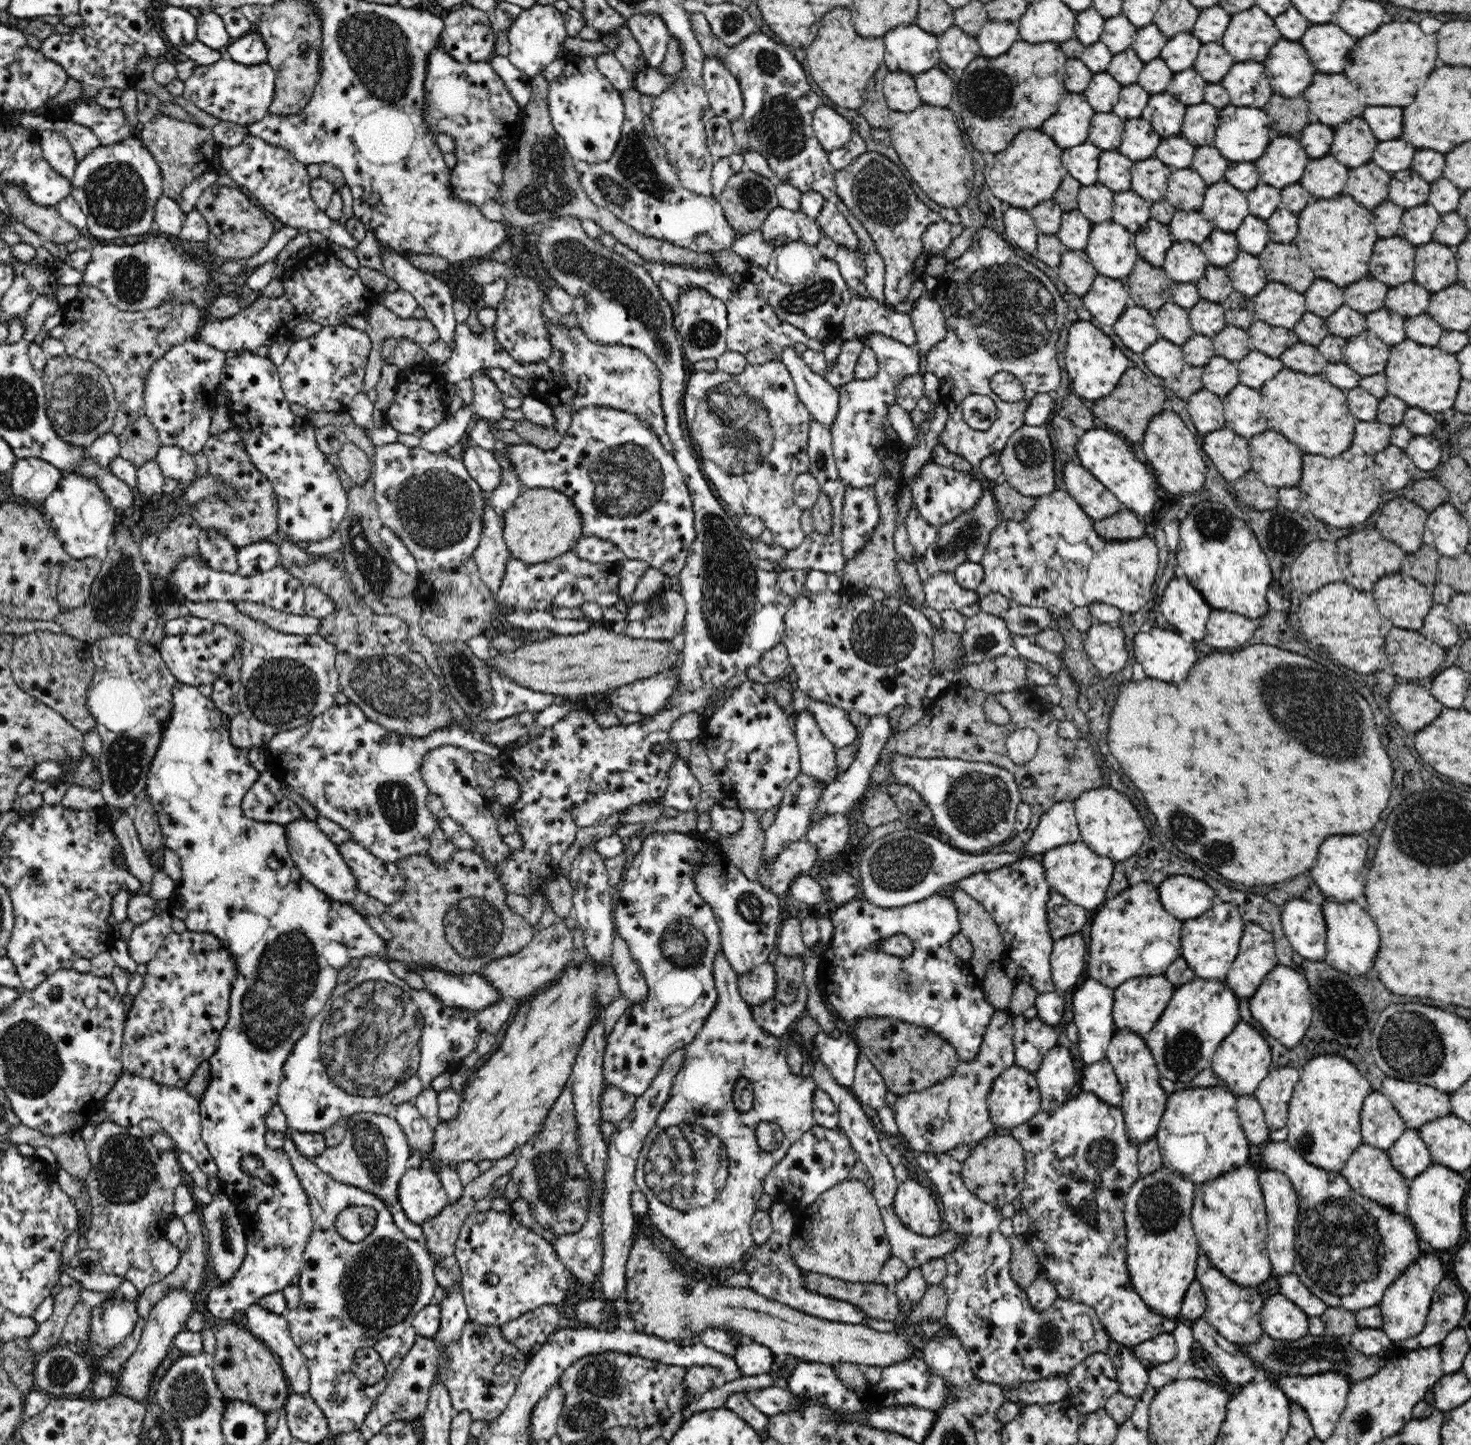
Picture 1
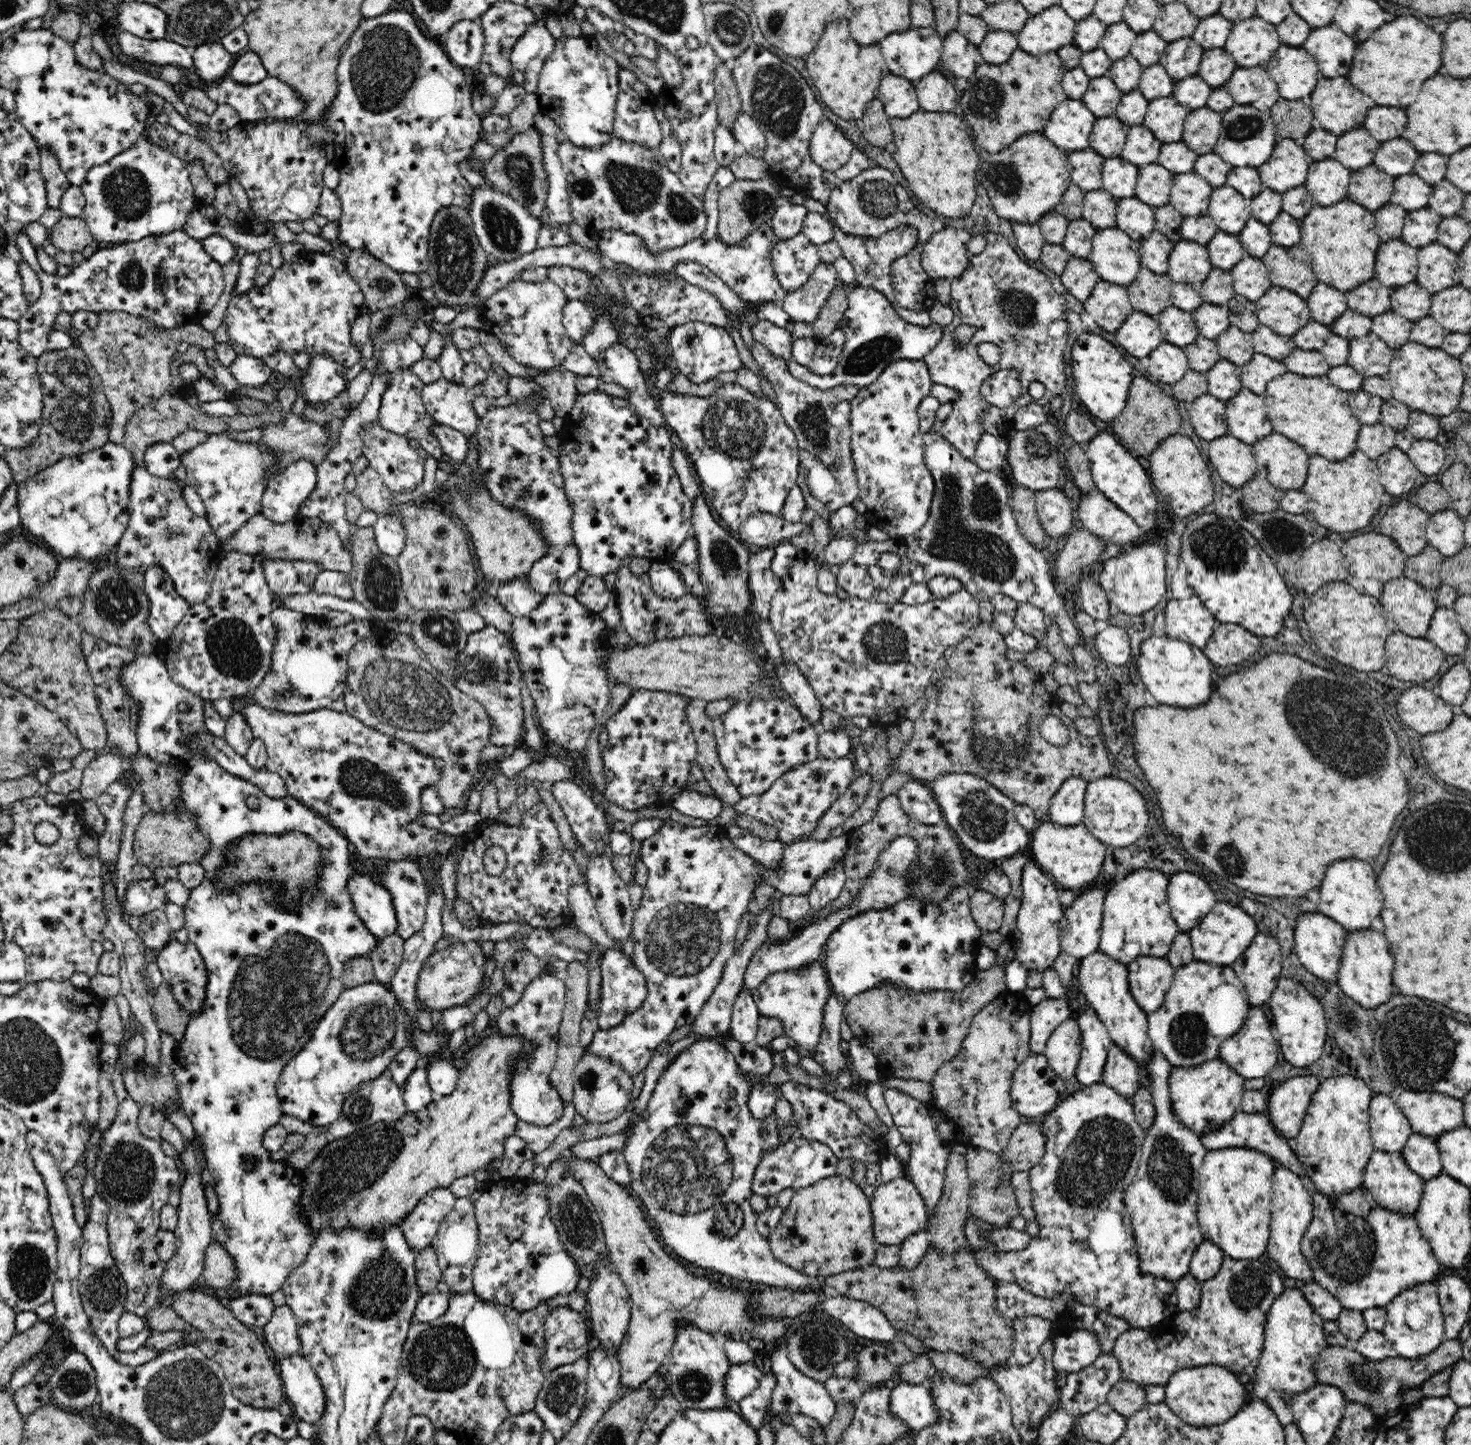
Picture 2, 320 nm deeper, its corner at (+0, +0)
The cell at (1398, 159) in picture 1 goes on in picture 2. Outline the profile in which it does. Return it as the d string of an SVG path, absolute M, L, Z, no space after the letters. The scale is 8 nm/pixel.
M1396 138L1396 140L1388 140L1384 142L1376 156L1374 156L1374 164L1381 171L1391 174L1395 178L1404 176L1413 172L1414 162L1420 154L1414 150L1414 146L1404 140L1404 138Z

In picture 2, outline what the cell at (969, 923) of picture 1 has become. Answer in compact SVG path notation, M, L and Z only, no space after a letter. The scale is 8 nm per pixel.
M985 890L971 891L970 910L982 931L998 930L1003 920L1003 901Z

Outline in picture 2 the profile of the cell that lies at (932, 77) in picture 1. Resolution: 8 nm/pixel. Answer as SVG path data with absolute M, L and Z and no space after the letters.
M932 72L914 83L919 107L924 112L949 112L956 106L954 85L939 72Z

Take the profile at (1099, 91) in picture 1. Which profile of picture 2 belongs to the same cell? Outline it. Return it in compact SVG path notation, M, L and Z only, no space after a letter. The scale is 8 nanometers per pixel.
M1104 75L1091 79L1082 101L1097 118L1112 117L1122 95L1114 81Z

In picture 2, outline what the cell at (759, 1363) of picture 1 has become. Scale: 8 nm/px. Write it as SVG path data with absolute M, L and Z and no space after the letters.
M755 1363L731 1364L724 1376L724 1395L733 1406L756 1390L762 1372Z

